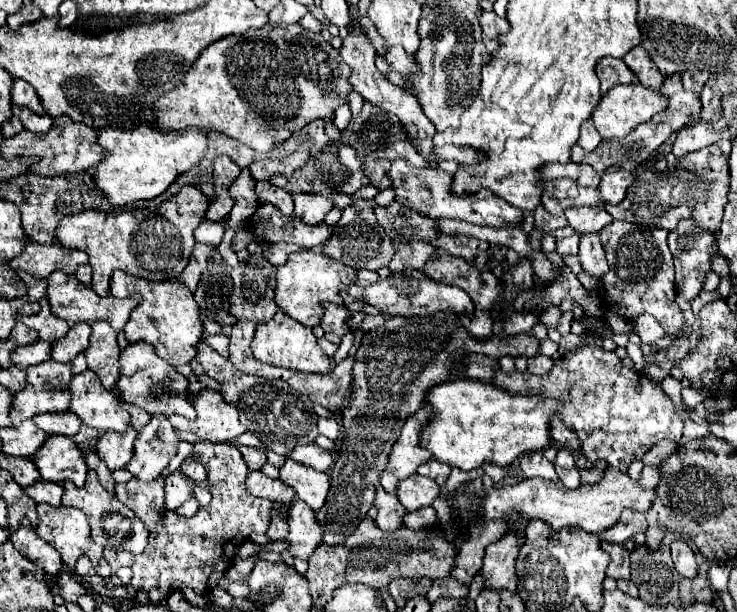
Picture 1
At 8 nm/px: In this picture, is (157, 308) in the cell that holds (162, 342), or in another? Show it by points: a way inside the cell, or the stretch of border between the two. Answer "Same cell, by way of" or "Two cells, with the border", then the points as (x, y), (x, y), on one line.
Same cell, by way of (167, 339), (171, 322)

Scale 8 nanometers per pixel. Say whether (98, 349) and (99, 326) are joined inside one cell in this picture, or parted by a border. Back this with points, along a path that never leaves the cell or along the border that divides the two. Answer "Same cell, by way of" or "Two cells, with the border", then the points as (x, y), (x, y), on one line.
Same cell, by way of (95, 338)

